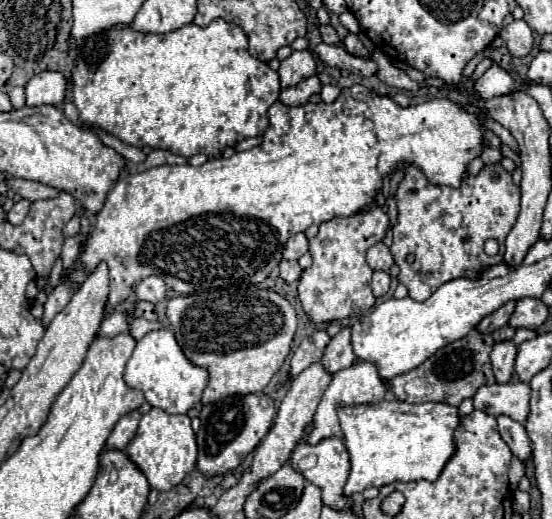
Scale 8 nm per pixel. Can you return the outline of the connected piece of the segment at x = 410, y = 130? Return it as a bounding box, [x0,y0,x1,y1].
[79,86,485,314]

